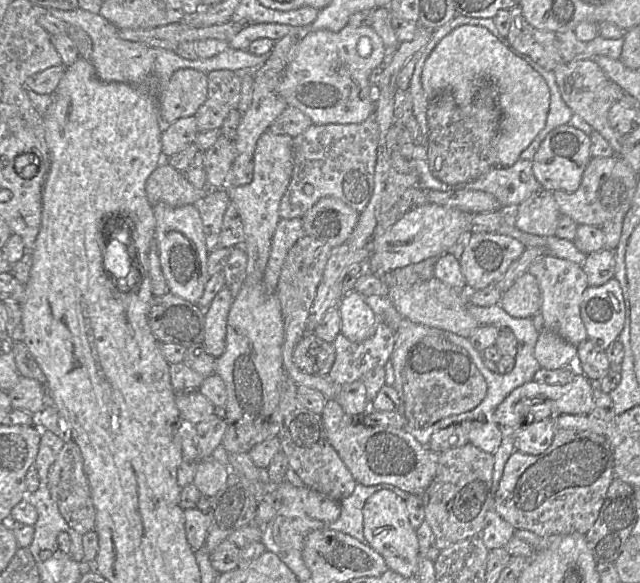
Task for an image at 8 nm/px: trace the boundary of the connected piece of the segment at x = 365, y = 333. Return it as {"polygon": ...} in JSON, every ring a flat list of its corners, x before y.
{"polygon":[[357,291,344,295,337,306,341,318,340,333,352,342,362,342,372,337,379,321]]}

